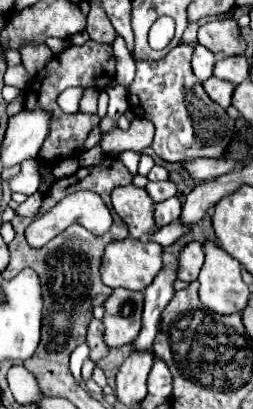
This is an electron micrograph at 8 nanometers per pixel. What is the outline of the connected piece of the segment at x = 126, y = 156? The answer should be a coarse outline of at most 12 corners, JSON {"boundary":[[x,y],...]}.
{"boundary":[[124,151],[118,159],[128,167],[130,173],[138,169],[138,153]]}

